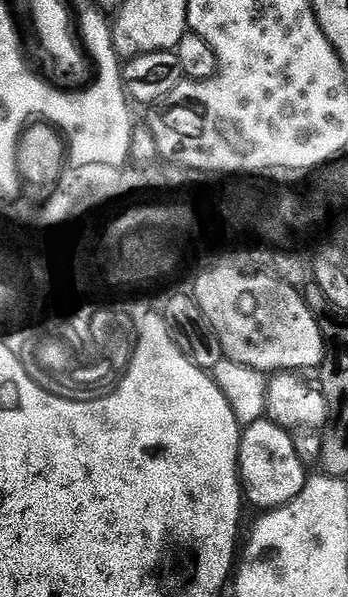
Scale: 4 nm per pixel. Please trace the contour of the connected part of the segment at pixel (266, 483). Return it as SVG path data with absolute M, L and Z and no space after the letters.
M261 417L244 427L238 446L238 474L242 481L244 499L247 504L262 507L263 512L272 511L291 503L304 489L308 478L307 464L302 463L293 444L292 434L287 428Z

